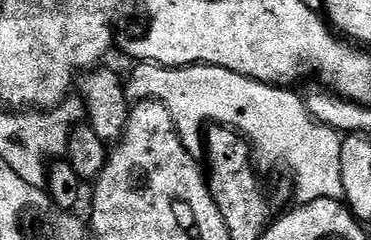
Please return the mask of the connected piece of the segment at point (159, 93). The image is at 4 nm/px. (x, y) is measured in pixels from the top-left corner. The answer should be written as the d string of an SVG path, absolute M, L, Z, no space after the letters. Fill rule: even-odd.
M136 62L132 75L124 82L124 91L129 103L160 102L170 112L182 144L194 156L206 150L206 127L209 124L227 126L239 132L250 143L255 161L261 167L285 166L296 181L296 202L303 204L319 198L343 199L341 153L343 137L341 131L322 124L308 110L307 101L295 94L295 89L272 86L230 72L217 66L159 66L153 62Z

